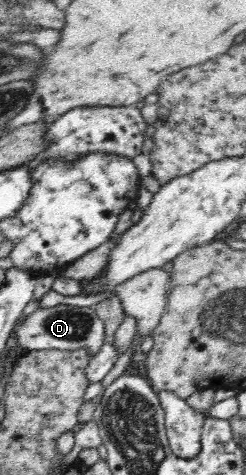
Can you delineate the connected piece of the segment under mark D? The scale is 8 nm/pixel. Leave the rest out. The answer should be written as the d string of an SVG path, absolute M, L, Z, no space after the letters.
M59 304L48 309L36 309L16 328L16 336L18 336L19 345L26 348L27 351L86 349L90 358L110 340L106 336L105 324L96 314L96 304L88 307Z

